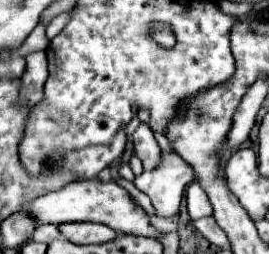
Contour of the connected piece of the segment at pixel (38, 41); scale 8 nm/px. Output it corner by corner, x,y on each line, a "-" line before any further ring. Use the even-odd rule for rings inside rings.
39,21
39,25
33,29
33,33
25,39
25,43
23,43
23,47
19,49
19,53
21,53
21,55
29,55
31,51
41,51
41,49
45,49
47,45
49,45
49,39
45,37
45,23

